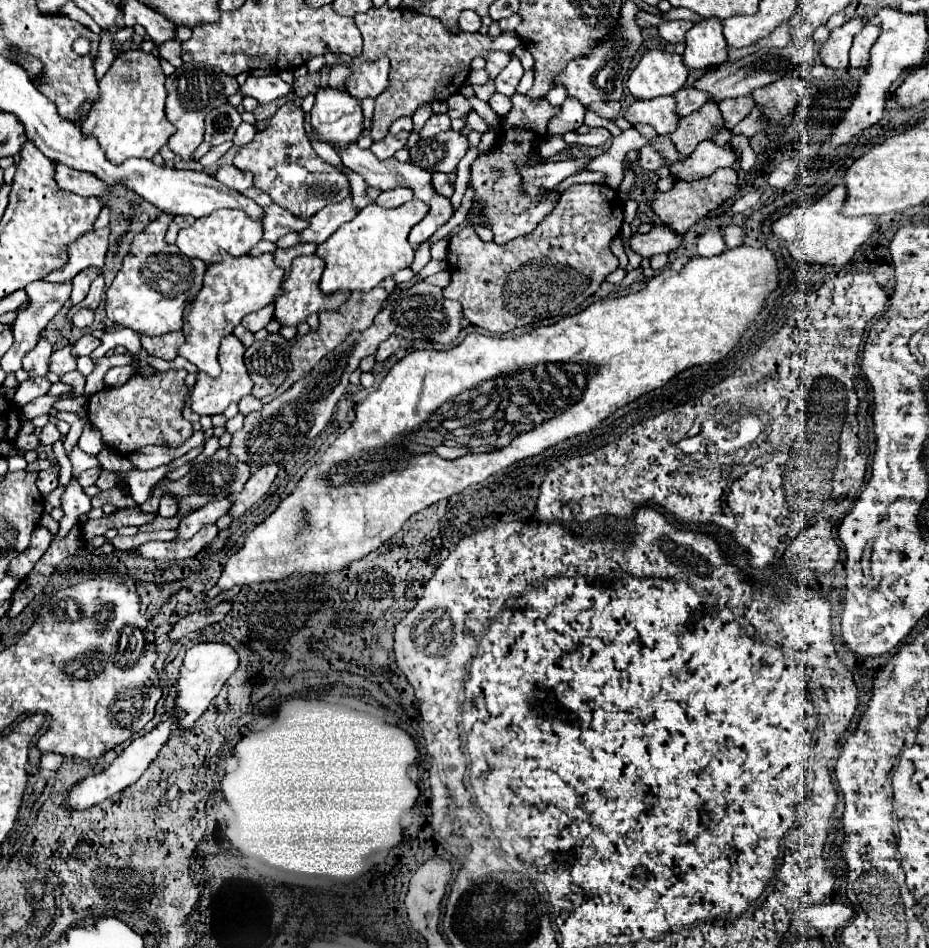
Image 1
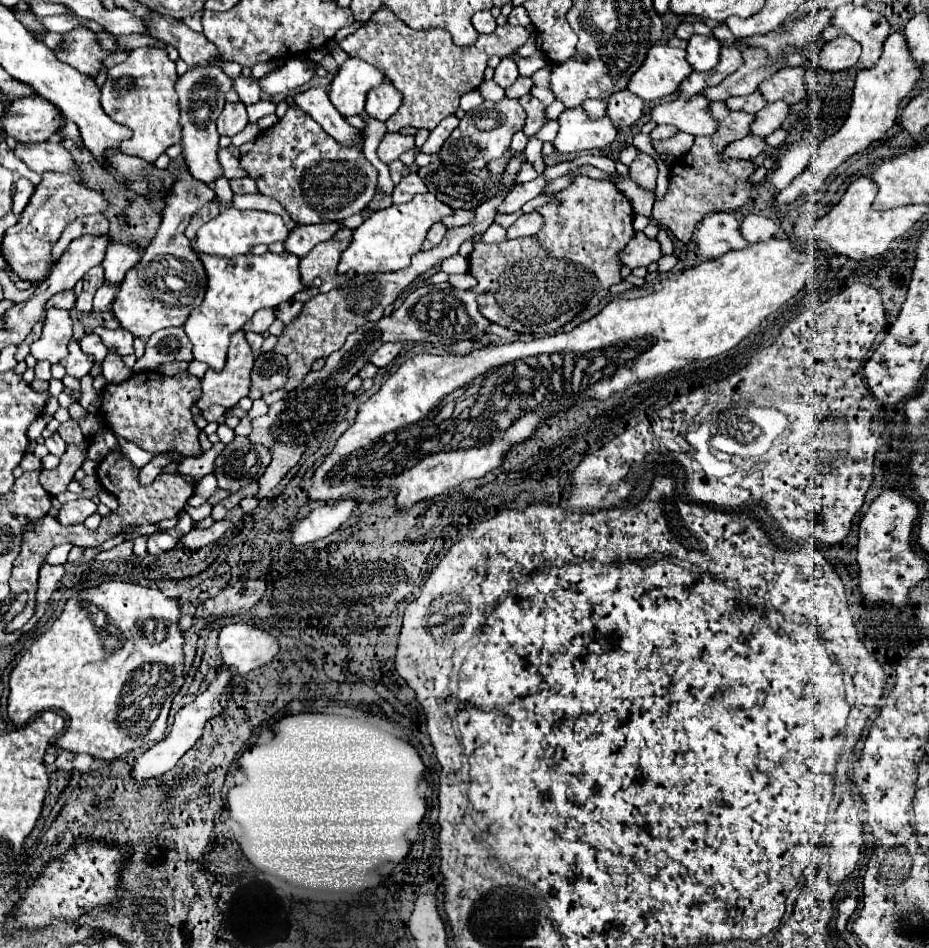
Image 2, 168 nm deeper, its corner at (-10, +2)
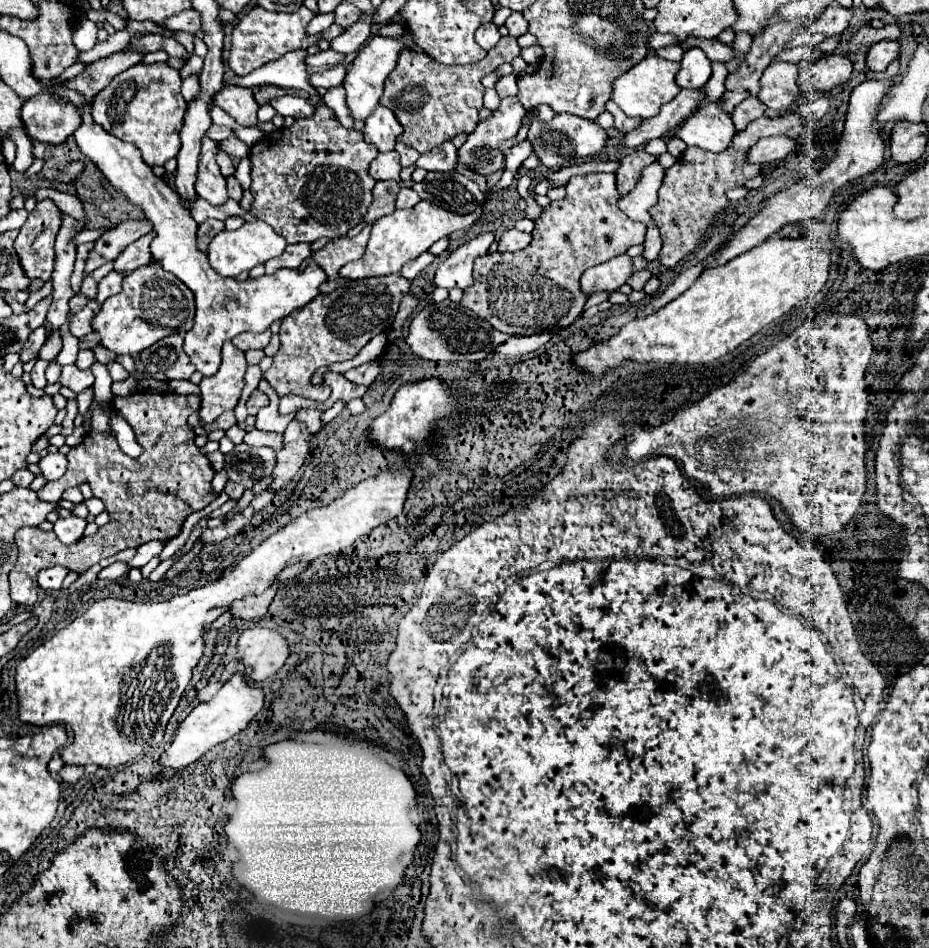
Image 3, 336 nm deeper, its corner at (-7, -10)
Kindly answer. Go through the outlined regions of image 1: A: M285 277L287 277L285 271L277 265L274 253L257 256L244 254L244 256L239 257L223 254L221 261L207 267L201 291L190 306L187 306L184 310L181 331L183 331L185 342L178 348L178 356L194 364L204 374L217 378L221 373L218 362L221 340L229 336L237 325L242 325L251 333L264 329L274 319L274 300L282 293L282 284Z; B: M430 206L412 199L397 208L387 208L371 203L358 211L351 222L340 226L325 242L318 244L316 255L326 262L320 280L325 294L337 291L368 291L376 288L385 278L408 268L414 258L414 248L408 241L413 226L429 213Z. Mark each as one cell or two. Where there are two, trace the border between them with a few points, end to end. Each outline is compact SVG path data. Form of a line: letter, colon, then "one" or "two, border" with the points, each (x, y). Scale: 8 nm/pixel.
A: two, border (273, 303), (271, 302), (254, 312), (248, 313), (240, 321), (240, 324)
B: one

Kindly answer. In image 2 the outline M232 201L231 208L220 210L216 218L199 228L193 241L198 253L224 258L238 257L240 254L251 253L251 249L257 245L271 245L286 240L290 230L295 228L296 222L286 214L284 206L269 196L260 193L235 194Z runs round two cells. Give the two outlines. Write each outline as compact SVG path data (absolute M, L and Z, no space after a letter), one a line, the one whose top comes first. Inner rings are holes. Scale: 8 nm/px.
M260 193L246 195L235 194L232 201L232 207L239 210L254 209L272 214L279 214L289 231L295 228L296 222L293 220L293 218L291 218L291 216L289 216L289 214L286 214L284 206L269 196L264 196L264 194Z
M231 207L220 210L216 218L203 224L197 232L193 245L198 253L234 258L240 254L251 253L251 249L257 245L271 245L277 241L284 241L289 236L289 232L279 214Z

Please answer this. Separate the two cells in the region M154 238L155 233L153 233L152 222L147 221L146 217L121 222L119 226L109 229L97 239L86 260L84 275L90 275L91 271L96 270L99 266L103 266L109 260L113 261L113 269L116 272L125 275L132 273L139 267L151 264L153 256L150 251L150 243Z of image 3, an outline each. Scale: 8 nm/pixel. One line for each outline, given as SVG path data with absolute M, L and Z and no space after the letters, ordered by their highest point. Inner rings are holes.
M147 218L127 220L119 226L109 229L95 242L94 248L89 252L85 264L84 275L90 275L91 271L103 266L106 262L116 260L131 242L135 242L141 236L153 231L152 222Z
M150 231L145 236L141 236L116 257L113 261L113 269L122 274L130 274L139 267L147 266L153 261L150 251L150 243L155 238L155 233Z

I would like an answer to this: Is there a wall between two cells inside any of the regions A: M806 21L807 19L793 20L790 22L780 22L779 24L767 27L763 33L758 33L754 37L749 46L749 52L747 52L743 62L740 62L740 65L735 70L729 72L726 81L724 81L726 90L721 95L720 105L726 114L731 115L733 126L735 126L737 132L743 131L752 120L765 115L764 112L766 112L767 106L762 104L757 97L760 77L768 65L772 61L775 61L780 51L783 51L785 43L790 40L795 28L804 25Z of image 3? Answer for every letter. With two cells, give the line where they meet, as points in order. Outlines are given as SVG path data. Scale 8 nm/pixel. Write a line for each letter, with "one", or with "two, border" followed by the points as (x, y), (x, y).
A: two, border (756, 96), (748, 95), (745, 97), (734, 107), (731, 115)

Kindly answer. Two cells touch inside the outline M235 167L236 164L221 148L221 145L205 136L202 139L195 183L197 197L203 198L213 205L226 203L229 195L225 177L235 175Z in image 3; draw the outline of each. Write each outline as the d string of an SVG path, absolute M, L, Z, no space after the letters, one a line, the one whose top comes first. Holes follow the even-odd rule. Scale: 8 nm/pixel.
M205 136L202 139L201 154L195 183L197 197L213 205L228 201L226 179L216 163L217 143Z
M220 144L217 145L216 163L218 163L218 167L220 167L221 173L224 177L235 175L236 164L233 163L230 155L221 148Z

